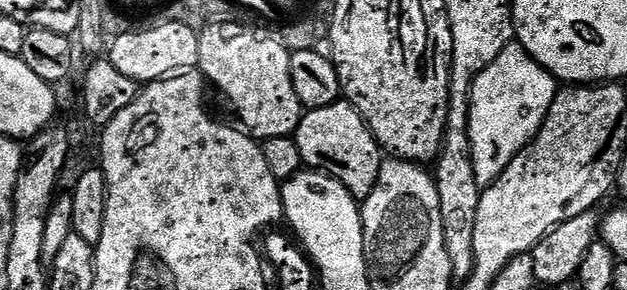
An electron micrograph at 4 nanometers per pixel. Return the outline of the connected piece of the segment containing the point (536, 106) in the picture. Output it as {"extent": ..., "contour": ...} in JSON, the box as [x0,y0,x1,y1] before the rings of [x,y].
{"extent":[469,40,558,188],"contour":[[[516,40],[509,42],[507,48],[503,48],[503,52],[499,52],[499,56],[495,56],[495,60],[491,60],[491,64],[483,68],[483,72],[479,72],[479,76],[473,82],[473,92],[469,99],[469,143],[477,183],[482,188],[491,186],[508,168],[513,157],[536,138],[558,89],[557,79],[547,73]]]}

